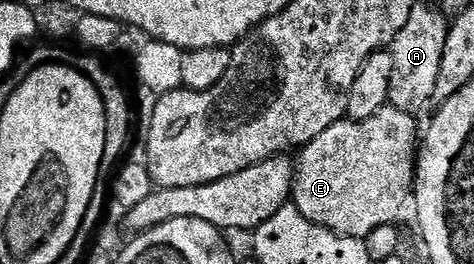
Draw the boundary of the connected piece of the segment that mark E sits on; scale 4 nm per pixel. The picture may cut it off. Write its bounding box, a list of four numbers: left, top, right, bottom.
[291,105,418,239]

